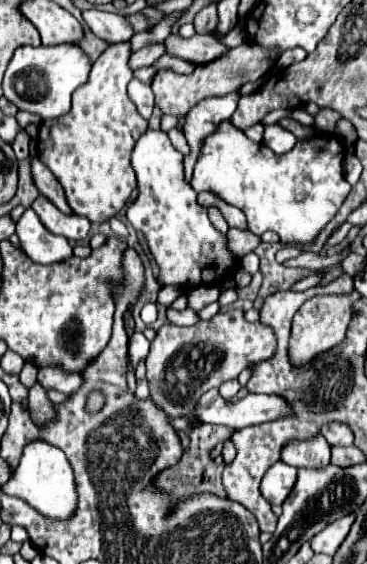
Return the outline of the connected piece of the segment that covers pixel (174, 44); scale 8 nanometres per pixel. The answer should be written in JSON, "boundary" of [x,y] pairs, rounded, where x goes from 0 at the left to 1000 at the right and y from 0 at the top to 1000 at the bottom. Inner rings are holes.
{"boundary":[[[466,60],[450,71],[450,85],[455,85],[455,96],[510,106],[520,113],[564,113],[619,92],[619,85],[602,74],[591,74],[580,64],[564,64],[564,60],[559,64],[531,60],[520,67]]]}

